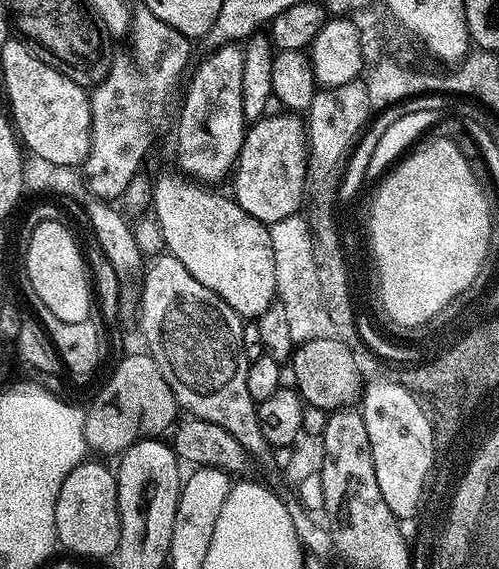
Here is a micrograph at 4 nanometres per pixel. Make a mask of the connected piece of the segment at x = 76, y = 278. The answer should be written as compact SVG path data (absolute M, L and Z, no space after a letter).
M60 220L41 223L35 228L35 232L31 234L30 242L23 246L25 270L31 288L35 290L35 296L39 296L39 300L47 306L52 315L68 323L87 321L91 318L91 313L89 313L89 302L91 306L91 275L87 269L87 258L82 247L81 250L77 247L72 232L64 224L65 222Z

